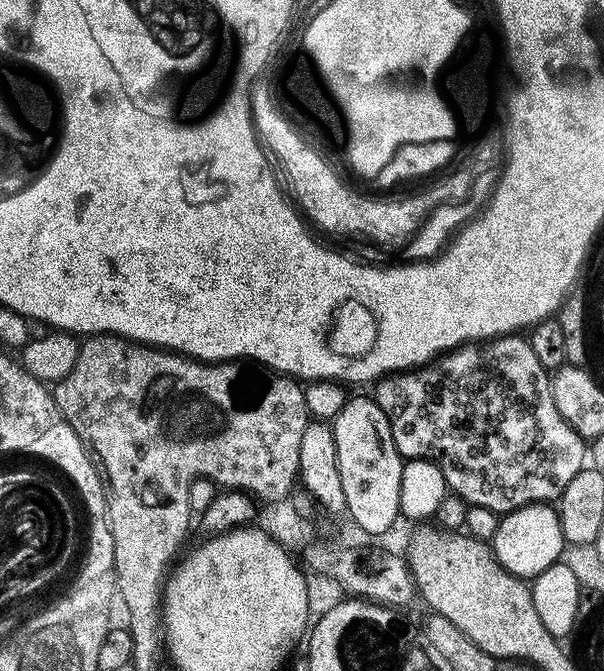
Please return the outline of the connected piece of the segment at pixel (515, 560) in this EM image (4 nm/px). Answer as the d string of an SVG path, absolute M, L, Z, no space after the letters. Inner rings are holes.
M551 503L527 504L513 512L500 516L498 530L492 536L490 547L497 562L509 572L521 578L535 578L551 564L557 563L566 551L560 513Z

